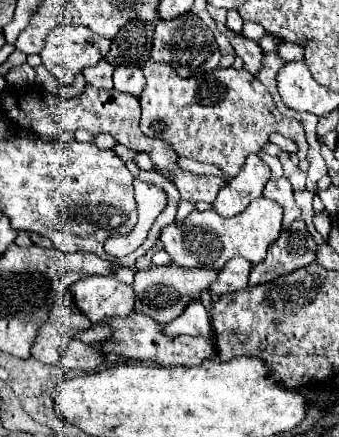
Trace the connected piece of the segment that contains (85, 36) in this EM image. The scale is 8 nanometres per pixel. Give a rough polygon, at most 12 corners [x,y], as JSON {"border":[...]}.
{"border":[[60,25],[40,51],[62,83],[110,51],[112,41],[84,25]]}

